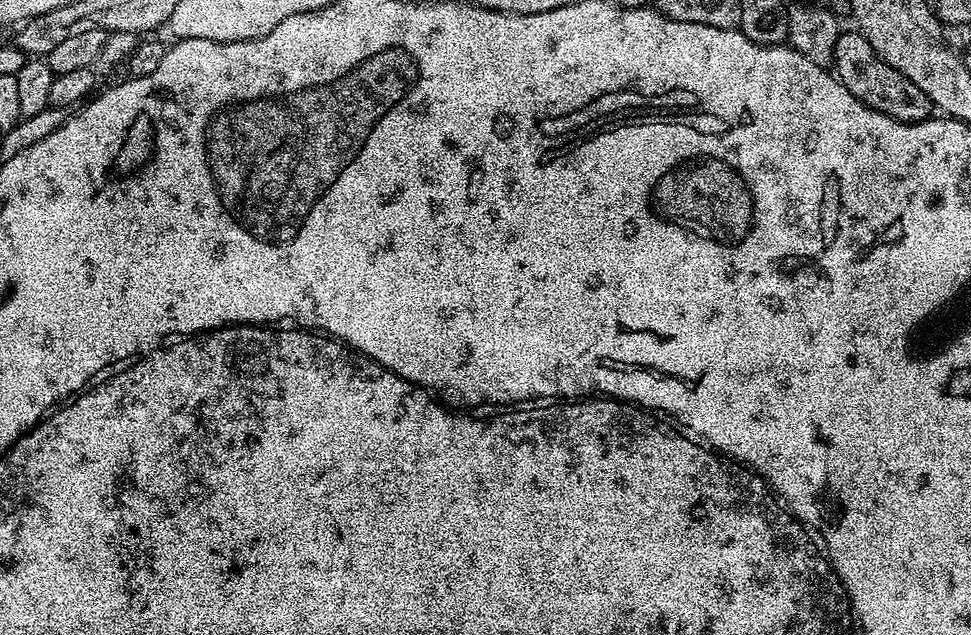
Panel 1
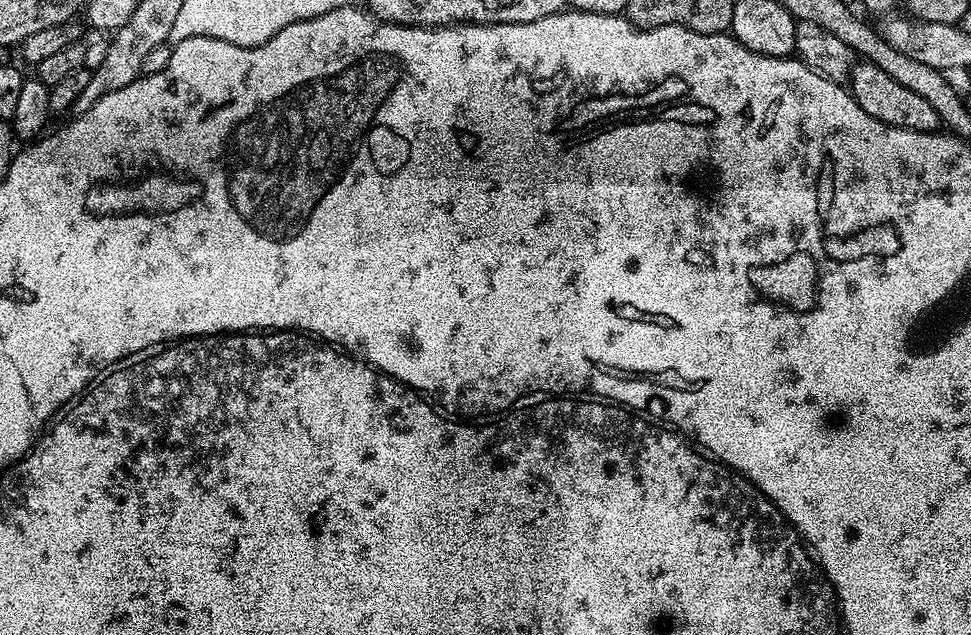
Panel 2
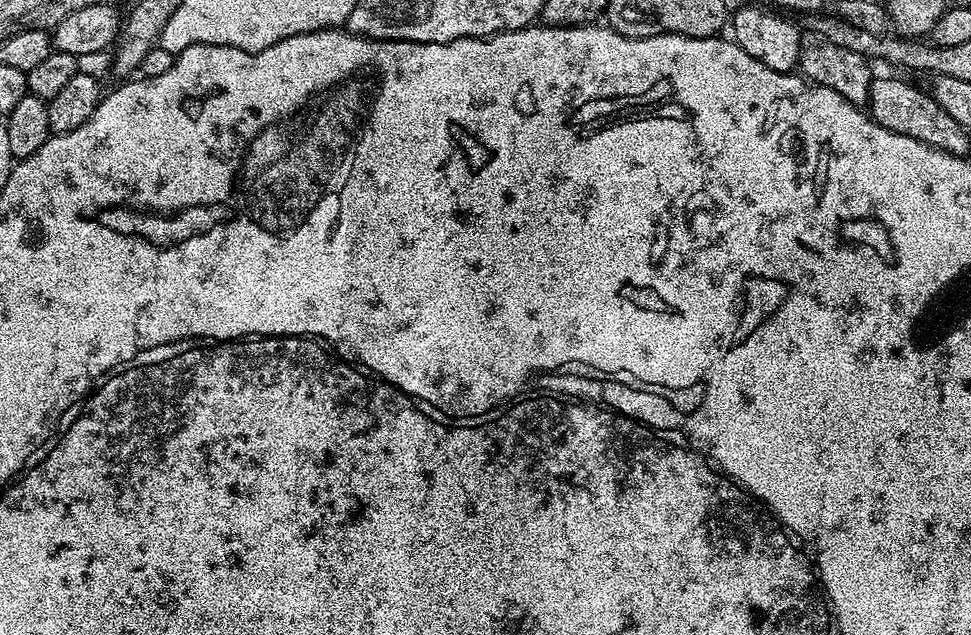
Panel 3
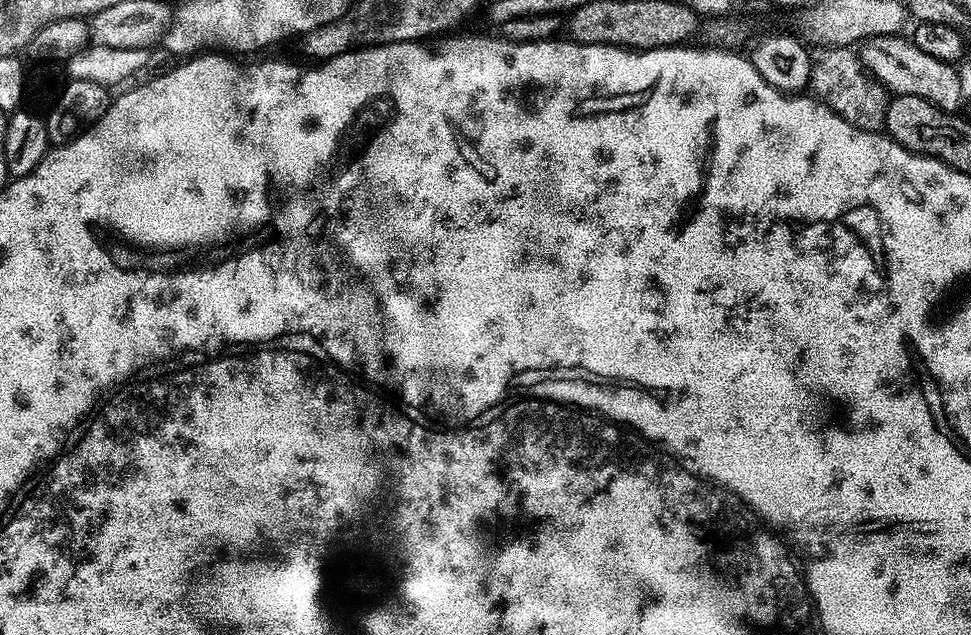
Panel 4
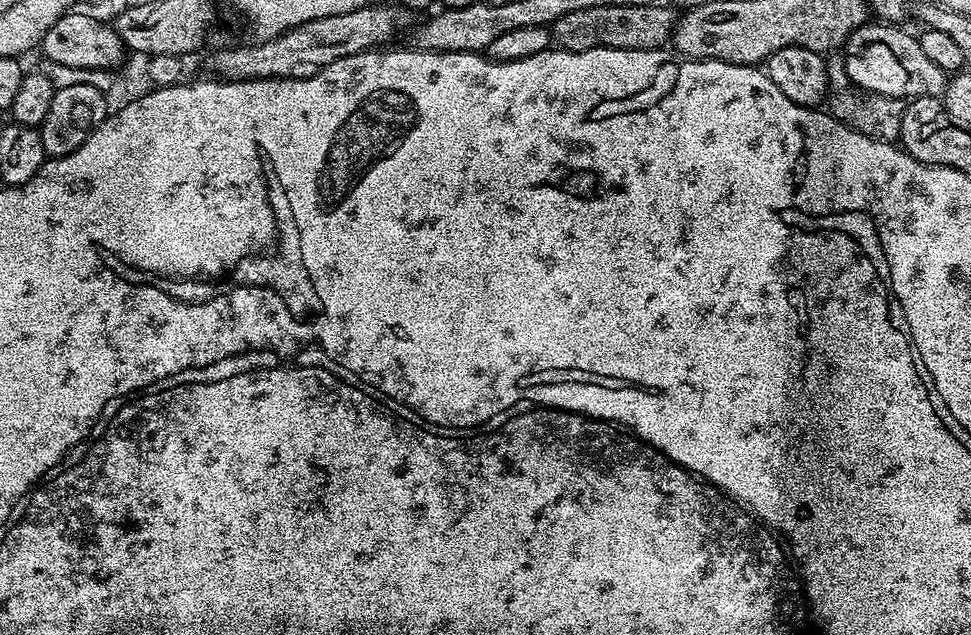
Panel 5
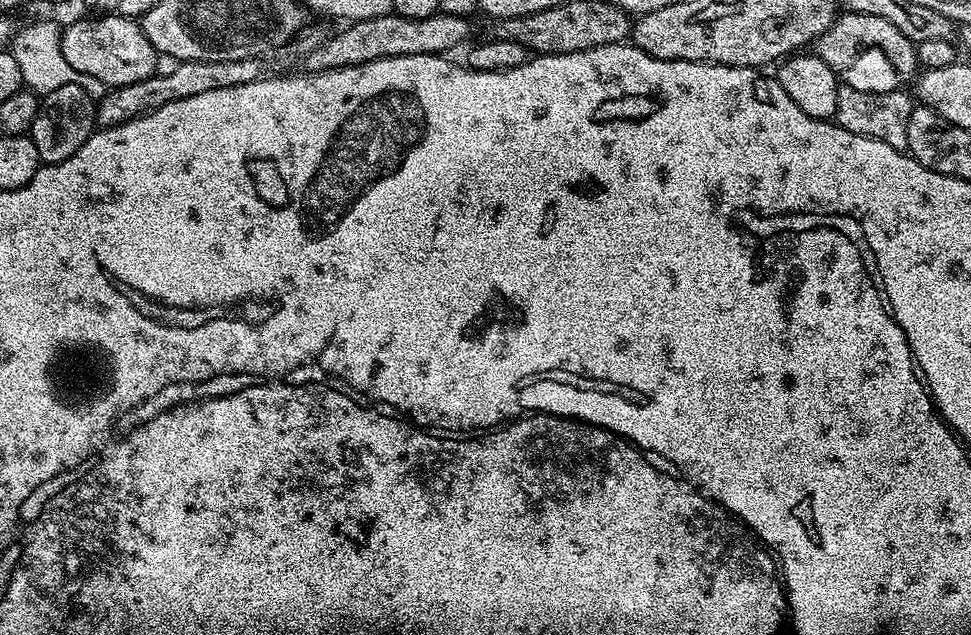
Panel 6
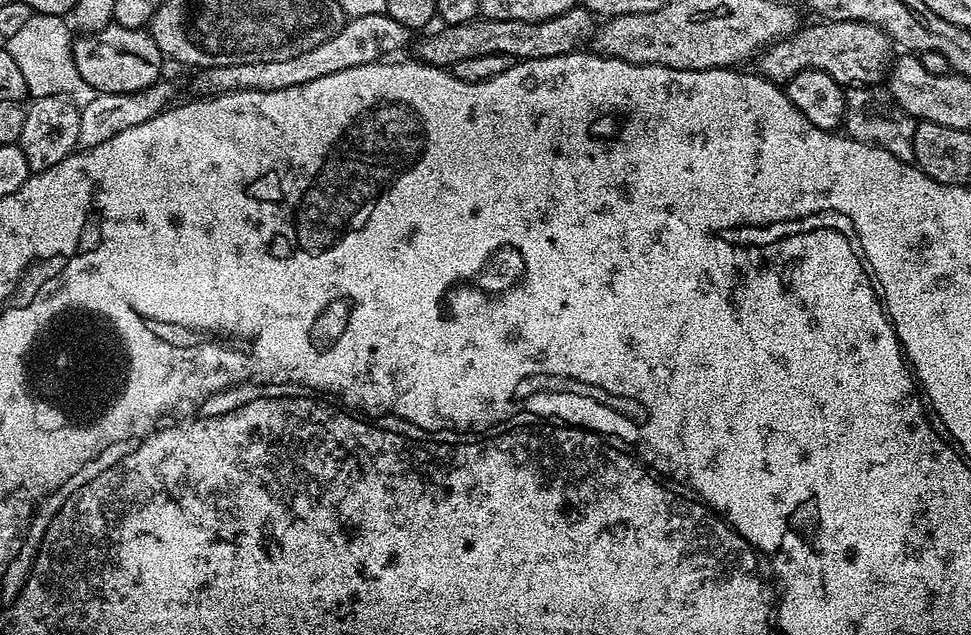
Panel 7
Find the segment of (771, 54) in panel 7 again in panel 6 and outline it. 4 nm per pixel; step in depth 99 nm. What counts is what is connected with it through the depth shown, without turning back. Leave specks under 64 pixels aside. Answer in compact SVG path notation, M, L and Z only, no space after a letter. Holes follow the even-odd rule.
M845 11L837 15L831 26L814 41L814 54L834 70L841 85L863 92L894 92L911 85L918 75L916 45L902 34L902 30L898 30L898 26L890 26L886 18L874 14Z

